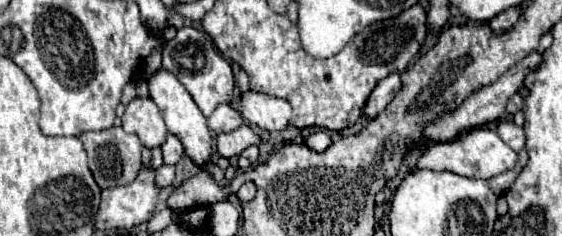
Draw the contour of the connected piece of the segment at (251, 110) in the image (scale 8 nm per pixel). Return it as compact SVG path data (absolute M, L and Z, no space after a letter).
M247 91L241 95L241 115L265 131L283 131L291 121L291 105L265 93Z

